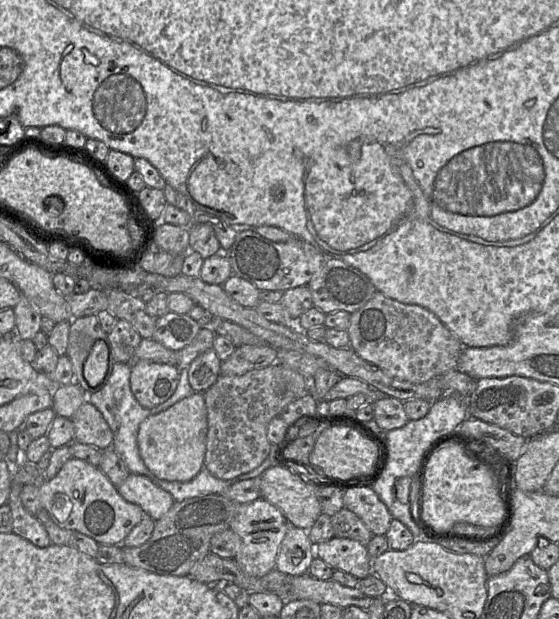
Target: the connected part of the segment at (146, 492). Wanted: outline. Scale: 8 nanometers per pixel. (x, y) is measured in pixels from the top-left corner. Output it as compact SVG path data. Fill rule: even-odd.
M130 473L118 487L127 501L140 506L153 520L160 519L174 504L172 495L154 484L148 477Z

